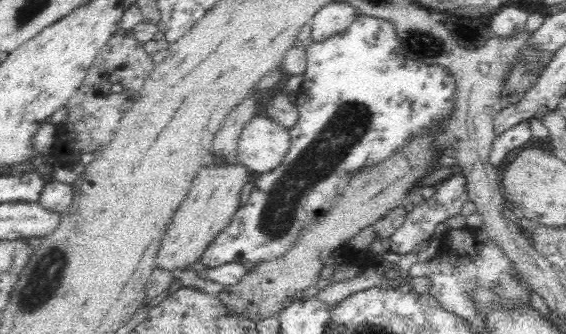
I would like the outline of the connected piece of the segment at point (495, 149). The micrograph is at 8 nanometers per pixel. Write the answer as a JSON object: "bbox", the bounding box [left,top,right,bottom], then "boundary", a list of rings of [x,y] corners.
{"bbox":[490,119,531,169],"boundary":[[[530,119],[513,126],[513,128],[503,132],[502,135],[496,136],[493,139],[490,152],[491,164],[497,169],[509,152],[513,152],[515,148],[527,144],[531,139]]]}

